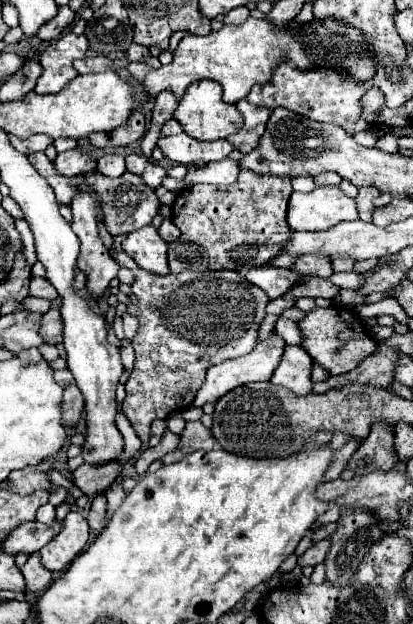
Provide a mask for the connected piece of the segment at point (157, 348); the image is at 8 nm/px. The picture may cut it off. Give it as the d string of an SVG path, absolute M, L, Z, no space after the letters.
M118 252L114 260L134 274L132 292L136 304L130 304L128 312L140 322L132 340L136 364L126 382L122 412L130 420L138 438L146 442L152 420L166 418L192 404L210 366L248 354L254 348L258 326L270 298L236 270L190 270L158 276L138 268L126 252Z

